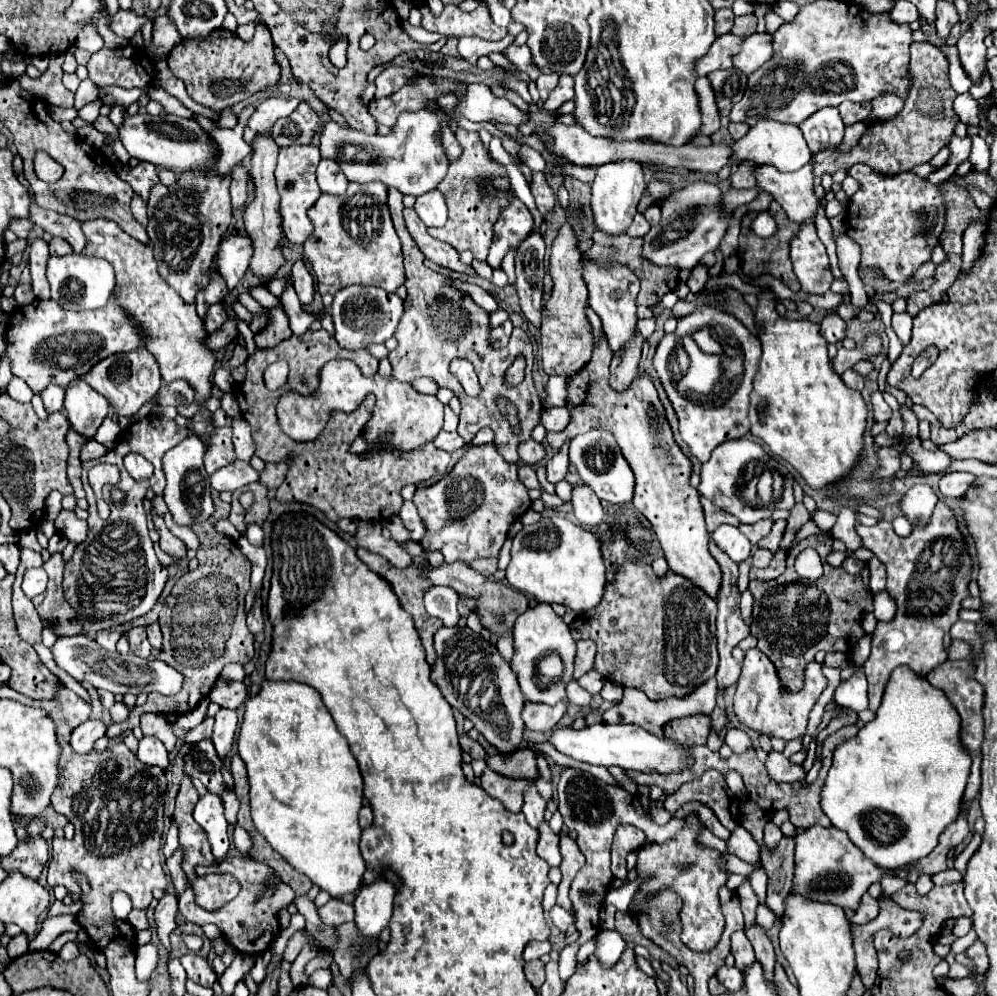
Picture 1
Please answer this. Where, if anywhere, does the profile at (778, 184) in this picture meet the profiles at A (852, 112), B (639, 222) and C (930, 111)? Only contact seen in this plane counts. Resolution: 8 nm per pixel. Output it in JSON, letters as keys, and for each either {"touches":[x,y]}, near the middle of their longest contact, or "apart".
{"A":"apart","B":"apart","C":{"touches":[812,167]}}

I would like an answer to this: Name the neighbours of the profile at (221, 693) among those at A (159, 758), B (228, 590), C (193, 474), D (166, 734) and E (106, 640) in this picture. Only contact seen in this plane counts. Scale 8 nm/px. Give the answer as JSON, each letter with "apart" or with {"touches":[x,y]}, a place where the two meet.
{"A":"apart","B":{"touches":[213,686]},"C":"apart","D":"apart","E":"apart"}

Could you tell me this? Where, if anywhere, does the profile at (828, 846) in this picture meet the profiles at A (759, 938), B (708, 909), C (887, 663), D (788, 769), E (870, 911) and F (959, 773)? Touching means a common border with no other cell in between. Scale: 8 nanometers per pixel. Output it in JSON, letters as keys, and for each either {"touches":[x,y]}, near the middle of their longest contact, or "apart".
{"A":"apart","B":"apart","C":"apart","D":"apart","E":{"touches":[860,900]},"F":{"touches":[854,844]}}

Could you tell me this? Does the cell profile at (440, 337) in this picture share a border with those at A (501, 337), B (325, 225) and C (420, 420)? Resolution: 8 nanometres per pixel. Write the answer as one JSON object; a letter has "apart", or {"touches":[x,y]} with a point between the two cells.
{"A":{"touches":[498,347]},"B":{"touches":[398,237]},"C":{"touches":[400,380]}}

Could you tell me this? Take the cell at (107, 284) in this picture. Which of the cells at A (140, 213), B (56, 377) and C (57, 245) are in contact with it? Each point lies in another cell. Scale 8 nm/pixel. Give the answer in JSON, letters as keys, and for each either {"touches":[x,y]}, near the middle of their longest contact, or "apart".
{"A":"apart","B":{"touches":[82,309]},"C":{"touches":[61,255]}}

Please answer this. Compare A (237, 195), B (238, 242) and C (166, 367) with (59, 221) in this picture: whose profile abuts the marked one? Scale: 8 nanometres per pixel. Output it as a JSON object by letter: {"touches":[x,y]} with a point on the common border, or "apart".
{"A":"apart","B":"apart","C":{"touches":[84,237]}}

